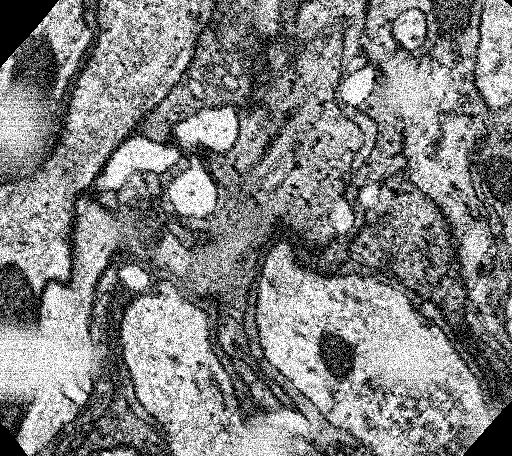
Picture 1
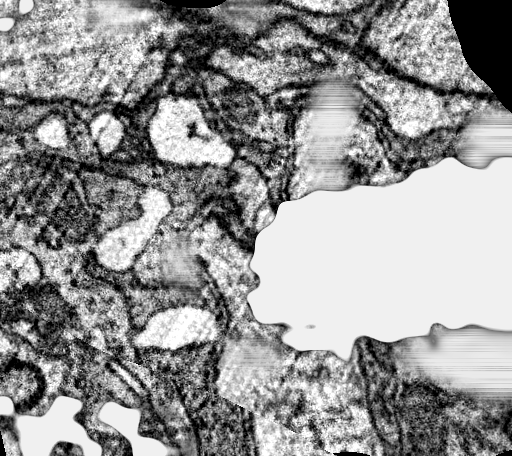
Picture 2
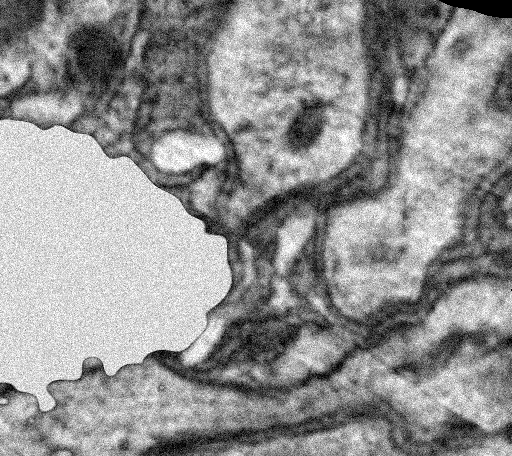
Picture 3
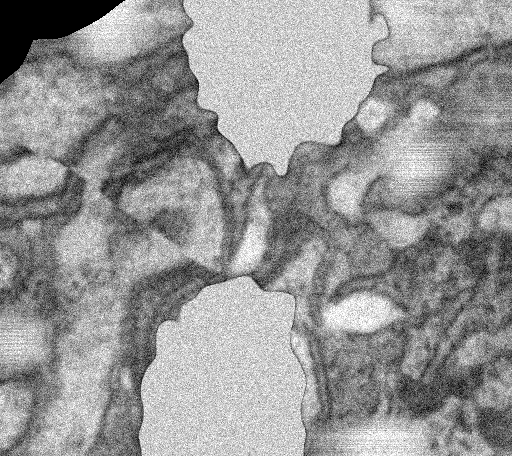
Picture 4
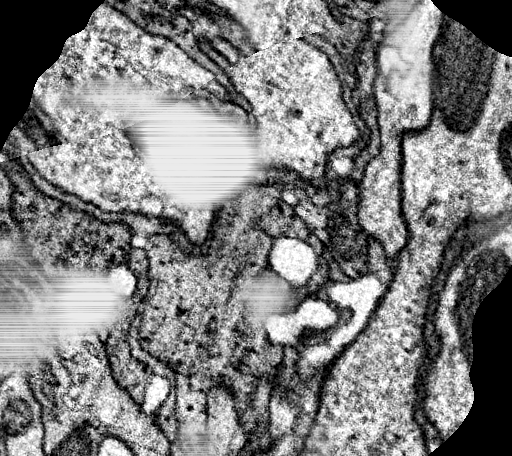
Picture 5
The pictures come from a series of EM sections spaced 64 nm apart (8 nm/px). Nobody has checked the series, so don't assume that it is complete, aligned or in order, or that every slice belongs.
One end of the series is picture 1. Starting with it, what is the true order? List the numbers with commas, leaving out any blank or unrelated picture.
1, 5, 3, 4, 2

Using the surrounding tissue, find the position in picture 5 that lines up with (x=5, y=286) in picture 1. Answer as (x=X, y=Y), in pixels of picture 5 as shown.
(x=466, y=129)

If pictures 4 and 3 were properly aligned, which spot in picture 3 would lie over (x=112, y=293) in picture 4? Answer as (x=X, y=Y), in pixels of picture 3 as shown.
(x=408, y=177)

